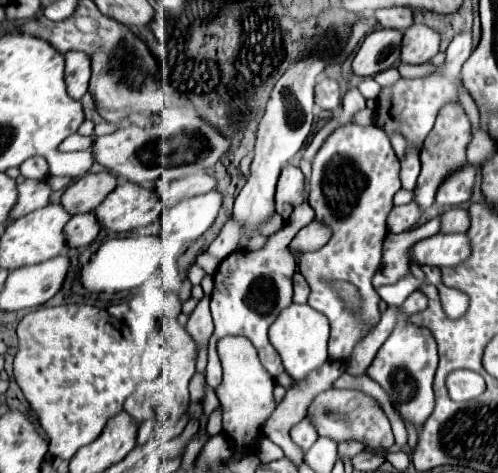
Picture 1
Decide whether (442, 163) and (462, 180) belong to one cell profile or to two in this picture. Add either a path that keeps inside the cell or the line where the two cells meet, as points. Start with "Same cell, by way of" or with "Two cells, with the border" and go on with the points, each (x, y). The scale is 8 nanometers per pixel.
Two cells, with the border (436, 206), (435, 197), (441, 183), (444, 183), (452, 174), (455, 174), (458, 170), (469, 164)

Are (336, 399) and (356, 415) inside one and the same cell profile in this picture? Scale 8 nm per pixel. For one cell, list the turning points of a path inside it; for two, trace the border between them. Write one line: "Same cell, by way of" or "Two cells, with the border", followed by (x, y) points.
Same cell, by way of (344, 409)

